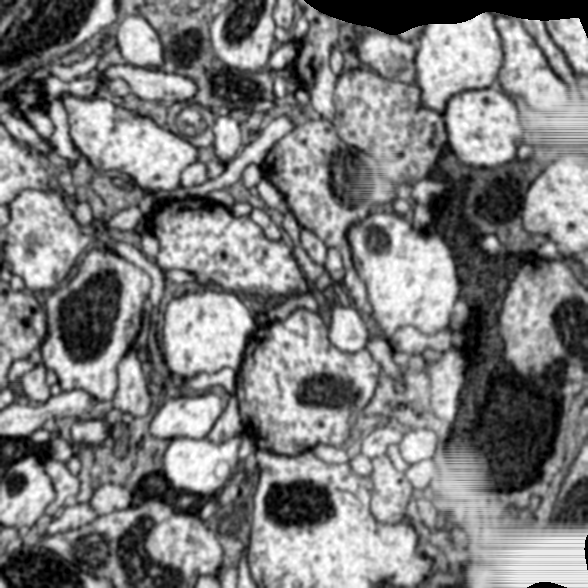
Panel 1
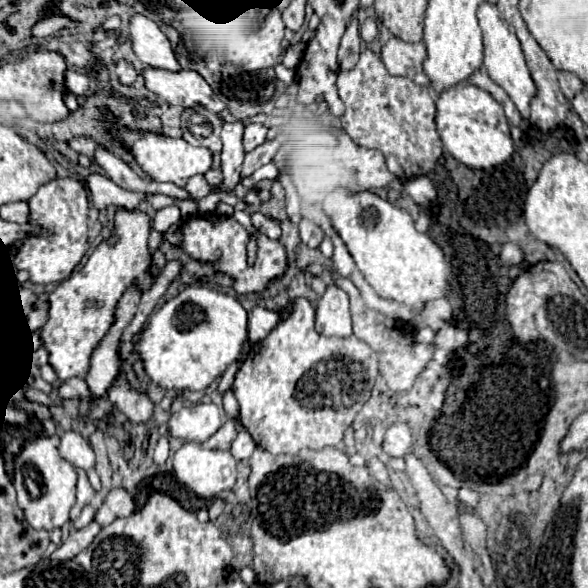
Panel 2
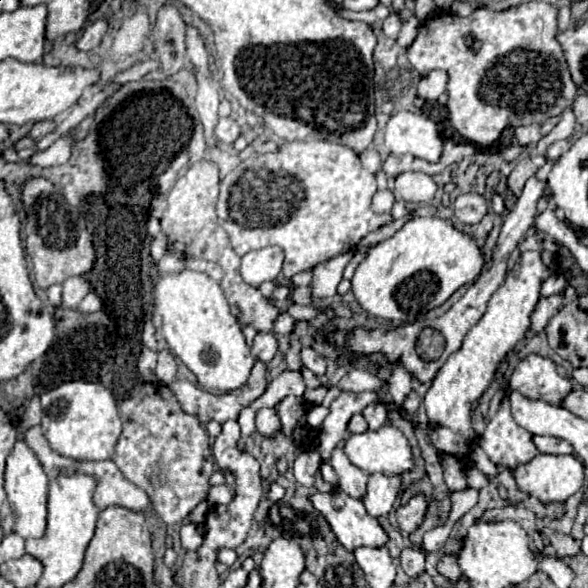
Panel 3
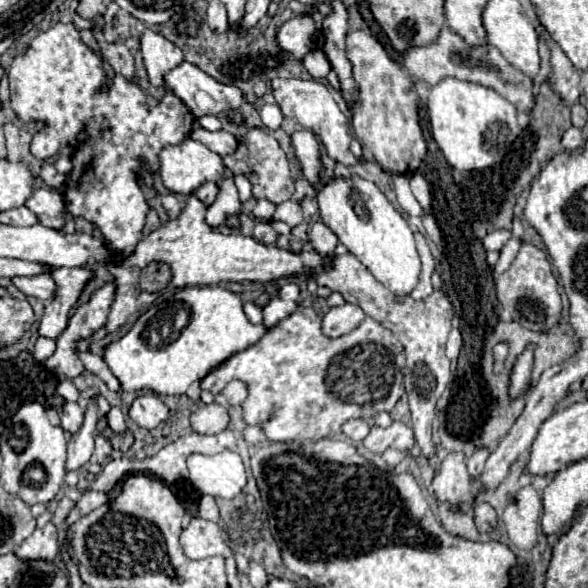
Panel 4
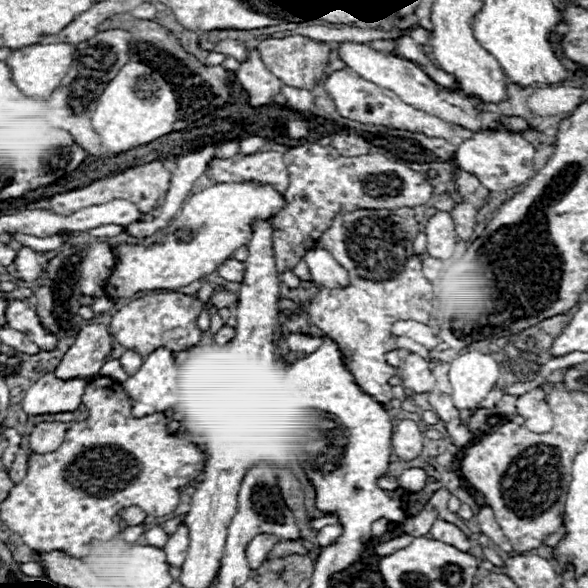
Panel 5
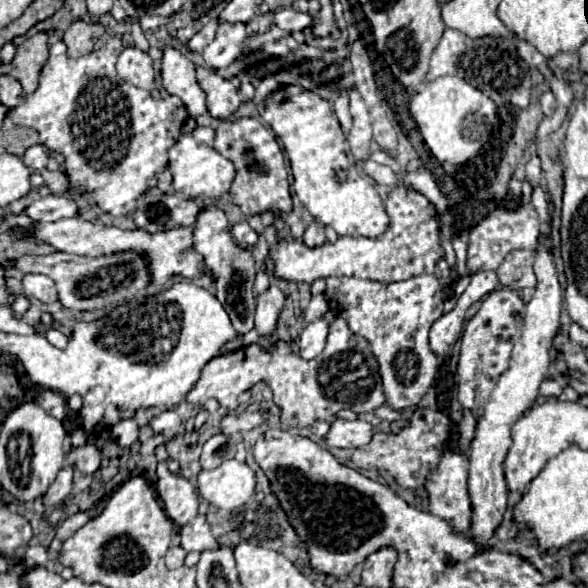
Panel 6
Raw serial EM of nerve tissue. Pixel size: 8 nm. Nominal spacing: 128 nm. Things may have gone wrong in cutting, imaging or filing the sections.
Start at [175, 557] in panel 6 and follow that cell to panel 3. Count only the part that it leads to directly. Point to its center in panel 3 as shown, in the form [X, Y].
[430, 86]

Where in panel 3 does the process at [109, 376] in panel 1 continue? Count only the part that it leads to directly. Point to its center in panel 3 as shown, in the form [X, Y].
[467, 373]

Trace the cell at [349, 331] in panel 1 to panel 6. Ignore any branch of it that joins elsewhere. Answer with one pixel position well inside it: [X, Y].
[312, 342]

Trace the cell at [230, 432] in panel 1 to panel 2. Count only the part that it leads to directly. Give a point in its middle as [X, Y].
[226, 437]

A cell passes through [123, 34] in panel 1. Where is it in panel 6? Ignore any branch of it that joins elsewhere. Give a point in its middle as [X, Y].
[179, 76]

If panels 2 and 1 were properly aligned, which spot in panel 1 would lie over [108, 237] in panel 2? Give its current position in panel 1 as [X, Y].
[98, 236]

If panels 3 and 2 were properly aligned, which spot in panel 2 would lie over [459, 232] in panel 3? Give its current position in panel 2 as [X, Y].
[150, 383]

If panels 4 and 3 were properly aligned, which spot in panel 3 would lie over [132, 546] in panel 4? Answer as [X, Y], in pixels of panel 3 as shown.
[508, 81]

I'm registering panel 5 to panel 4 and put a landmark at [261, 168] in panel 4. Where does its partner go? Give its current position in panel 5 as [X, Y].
[163, 322]

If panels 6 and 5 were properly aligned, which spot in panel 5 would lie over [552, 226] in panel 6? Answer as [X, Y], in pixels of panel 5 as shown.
[246, 28]

